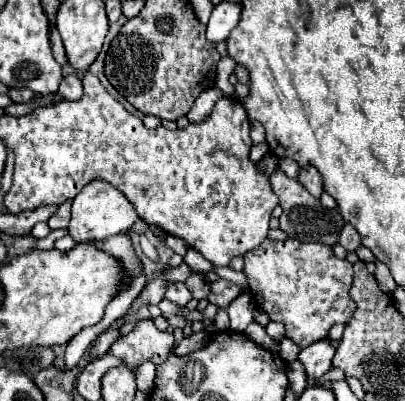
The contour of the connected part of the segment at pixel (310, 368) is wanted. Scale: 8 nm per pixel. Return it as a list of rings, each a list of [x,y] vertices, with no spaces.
[[[321,340],[303,348],[299,352],[299,362],[305,366],[307,380],[309,382],[319,380],[331,368],[333,356],[335,356],[335,348],[329,344],[329,340]]]

